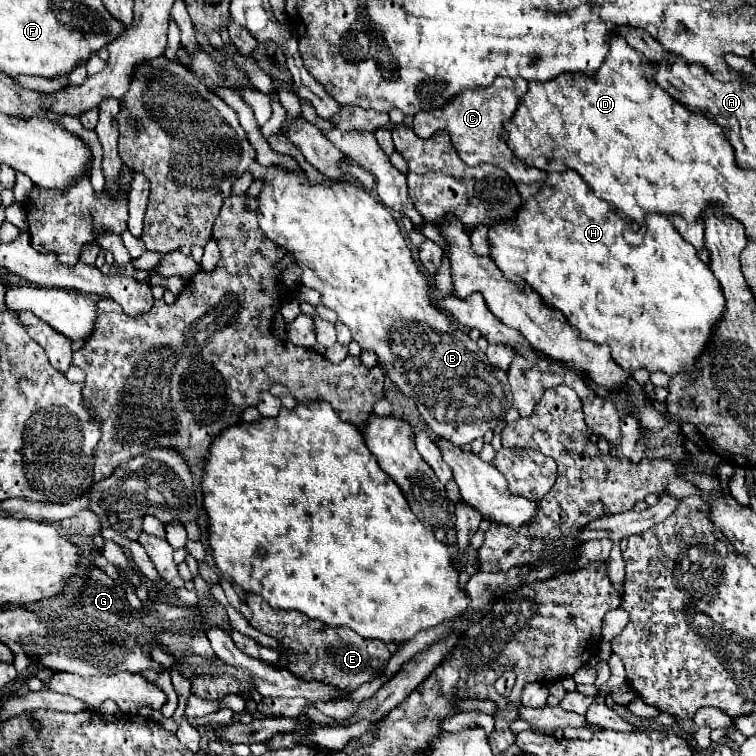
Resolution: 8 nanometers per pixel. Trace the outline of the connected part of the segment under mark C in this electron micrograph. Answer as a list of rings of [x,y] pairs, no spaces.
[[[496,78],[494,84],[490,84],[488,88],[464,90],[464,92],[456,94],[454,100],[446,102],[442,108],[430,108],[430,110],[418,112],[412,120],[414,132],[420,138],[430,138],[436,130],[446,130],[450,134],[454,150],[458,152],[458,156],[464,164],[476,166],[480,162],[488,162],[488,164],[494,164],[494,166],[506,170],[508,176],[514,180],[522,200],[528,200],[530,196],[534,196],[538,192],[538,188],[542,188],[542,184],[546,184],[546,172],[520,162],[510,152],[510,148],[506,144],[506,130],[502,128],[502,122],[514,114],[518,100],[526,94],[526,88],[528,88],[526,80]]]

